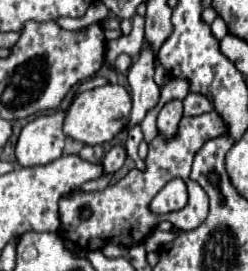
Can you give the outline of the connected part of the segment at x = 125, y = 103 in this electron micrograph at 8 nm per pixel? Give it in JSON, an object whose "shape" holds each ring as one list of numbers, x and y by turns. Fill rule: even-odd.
{"shape":[[103,85,95,87,91,91,79,93,71,107,67,109,65,123,63,123,63,133,83,145,101,145,111,141,127,123,131,113,131,97,121,85]]}

